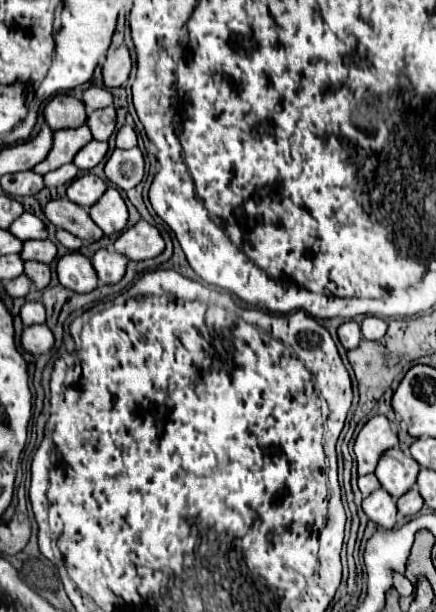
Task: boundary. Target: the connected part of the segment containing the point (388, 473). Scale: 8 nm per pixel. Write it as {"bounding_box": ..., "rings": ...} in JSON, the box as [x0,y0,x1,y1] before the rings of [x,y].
{"bounding_box":[376,446,418,500],"rings":[[[398,446],[386,450],[376,466],[376,478],[380,486],[396,500],[402,494],[406,494],[414,484],[418,476],[418,462],[406,452],[402,452]]]}

